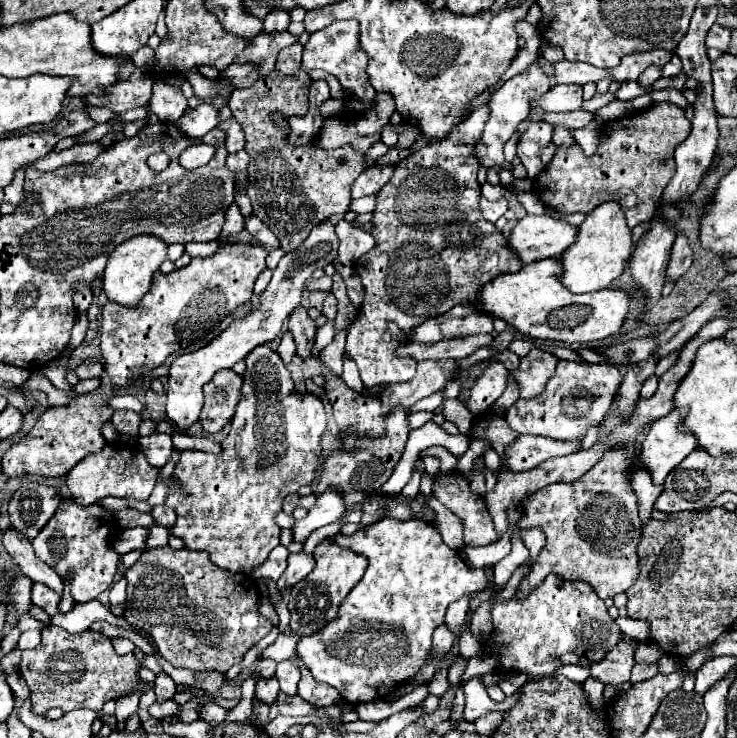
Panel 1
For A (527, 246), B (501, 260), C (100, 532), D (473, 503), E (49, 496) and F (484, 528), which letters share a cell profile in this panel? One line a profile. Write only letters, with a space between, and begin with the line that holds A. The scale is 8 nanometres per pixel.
A
B
C
D F
E

